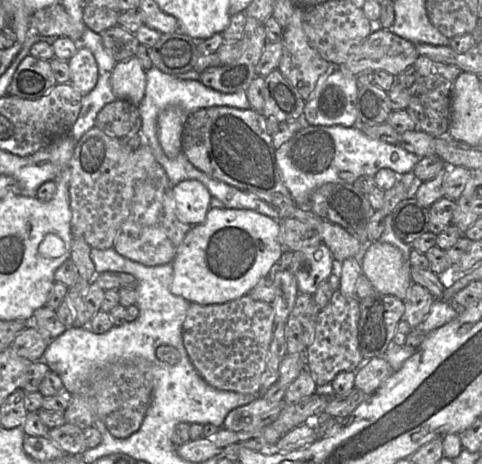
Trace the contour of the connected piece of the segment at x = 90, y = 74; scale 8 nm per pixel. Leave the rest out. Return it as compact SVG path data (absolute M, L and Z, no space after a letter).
M82 46L68 60L70 83L84 96L91 92L98 81L98 65L90 49Z

